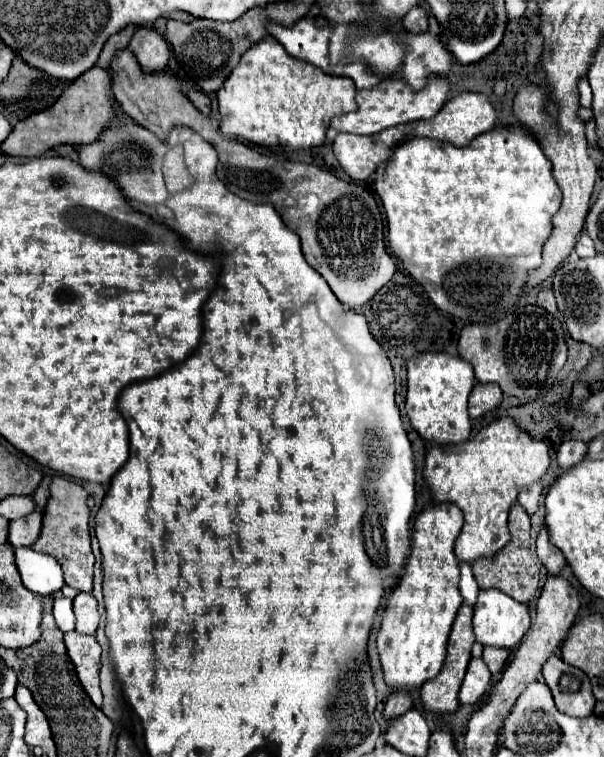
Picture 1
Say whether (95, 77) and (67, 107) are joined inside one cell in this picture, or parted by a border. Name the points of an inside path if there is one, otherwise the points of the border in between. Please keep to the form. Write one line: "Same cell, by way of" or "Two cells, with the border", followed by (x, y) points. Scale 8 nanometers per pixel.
Same cell, by way of (87, 97)

